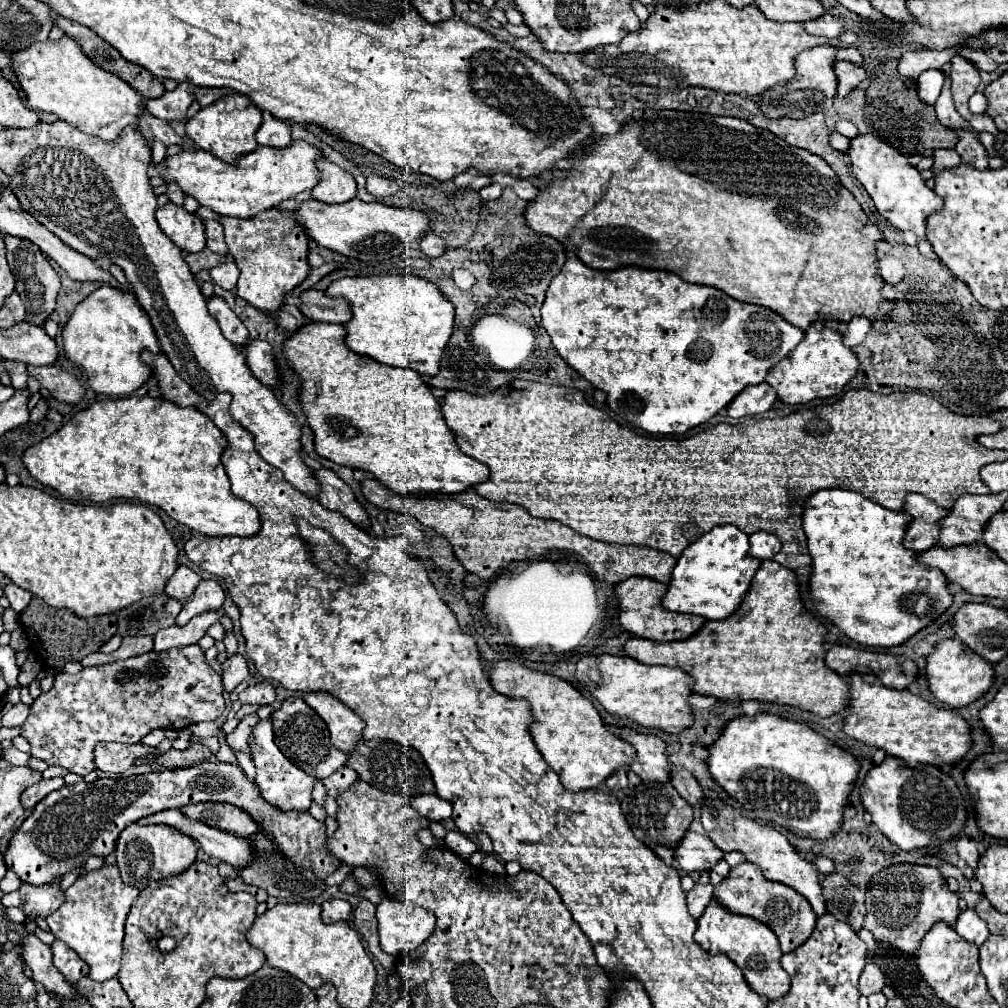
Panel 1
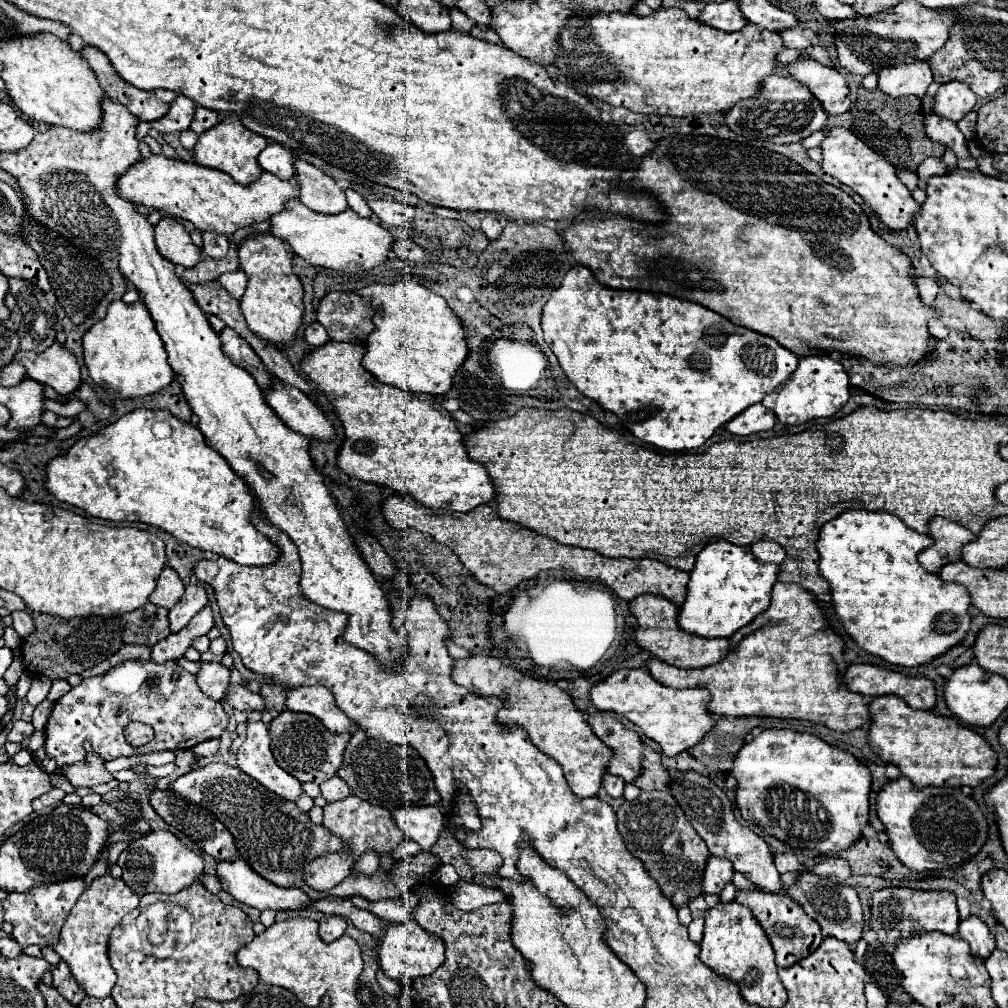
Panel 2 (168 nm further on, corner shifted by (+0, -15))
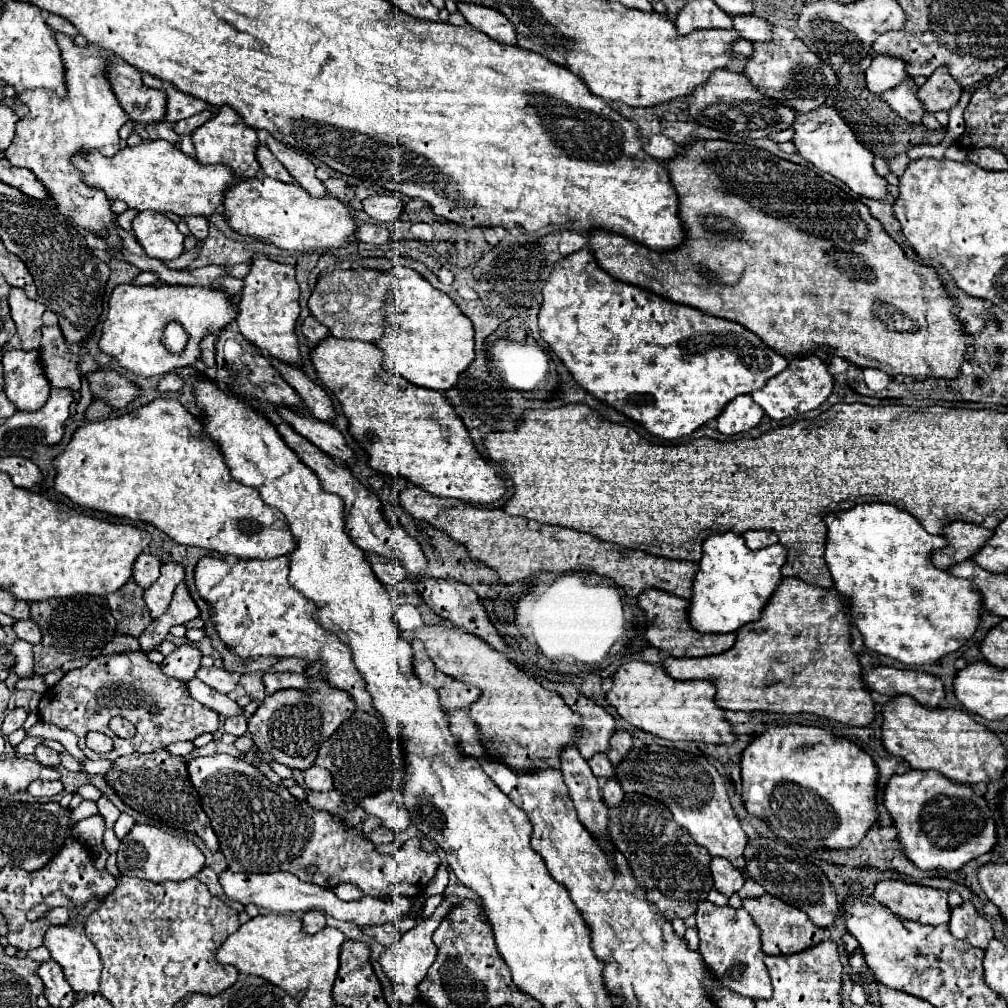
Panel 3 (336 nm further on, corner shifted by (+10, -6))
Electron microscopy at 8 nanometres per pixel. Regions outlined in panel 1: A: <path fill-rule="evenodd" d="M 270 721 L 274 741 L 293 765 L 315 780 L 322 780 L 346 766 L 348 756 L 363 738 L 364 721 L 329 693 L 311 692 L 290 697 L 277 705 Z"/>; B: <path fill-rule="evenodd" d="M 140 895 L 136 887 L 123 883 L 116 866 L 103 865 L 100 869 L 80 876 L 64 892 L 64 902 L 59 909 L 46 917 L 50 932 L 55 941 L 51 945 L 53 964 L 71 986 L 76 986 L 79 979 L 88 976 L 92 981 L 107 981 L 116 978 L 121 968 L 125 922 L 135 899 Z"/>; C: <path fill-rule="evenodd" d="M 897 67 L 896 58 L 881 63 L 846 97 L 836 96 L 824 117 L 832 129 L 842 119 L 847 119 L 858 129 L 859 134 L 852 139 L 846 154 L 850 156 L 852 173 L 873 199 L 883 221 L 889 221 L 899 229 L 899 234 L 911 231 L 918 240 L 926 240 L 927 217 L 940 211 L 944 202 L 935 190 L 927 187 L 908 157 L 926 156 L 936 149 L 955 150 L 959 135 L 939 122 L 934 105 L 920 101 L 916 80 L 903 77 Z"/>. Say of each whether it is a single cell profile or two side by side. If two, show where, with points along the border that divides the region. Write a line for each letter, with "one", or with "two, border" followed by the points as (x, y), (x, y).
A: two, border (301, 695), (326, 724), (330, 742), (347, 756)
B: two, border (55, 938), (62, 940), (86, 964), (88, 975)
C: two, border (859, 134), (868, 132), (878, 136), (907, 157)

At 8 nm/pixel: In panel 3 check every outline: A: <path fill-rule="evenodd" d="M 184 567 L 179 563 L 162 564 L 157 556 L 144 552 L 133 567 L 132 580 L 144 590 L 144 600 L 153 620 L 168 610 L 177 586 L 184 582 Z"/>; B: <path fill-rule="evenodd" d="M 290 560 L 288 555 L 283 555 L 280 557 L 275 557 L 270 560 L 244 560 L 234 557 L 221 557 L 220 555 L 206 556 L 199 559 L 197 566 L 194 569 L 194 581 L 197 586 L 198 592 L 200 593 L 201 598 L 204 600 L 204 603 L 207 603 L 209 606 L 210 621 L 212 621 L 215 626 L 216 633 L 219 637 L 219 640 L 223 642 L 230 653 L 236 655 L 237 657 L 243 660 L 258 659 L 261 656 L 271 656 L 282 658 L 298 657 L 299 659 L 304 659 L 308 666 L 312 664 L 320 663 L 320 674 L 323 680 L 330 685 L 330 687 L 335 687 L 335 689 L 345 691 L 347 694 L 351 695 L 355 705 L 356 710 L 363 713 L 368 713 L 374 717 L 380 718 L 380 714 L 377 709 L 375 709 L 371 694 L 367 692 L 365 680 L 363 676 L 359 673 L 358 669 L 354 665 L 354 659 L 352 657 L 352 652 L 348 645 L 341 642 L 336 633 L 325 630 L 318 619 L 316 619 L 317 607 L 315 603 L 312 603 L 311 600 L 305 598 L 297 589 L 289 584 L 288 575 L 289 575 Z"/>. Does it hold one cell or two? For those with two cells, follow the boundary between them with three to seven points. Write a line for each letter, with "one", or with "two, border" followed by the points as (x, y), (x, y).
A: two, border (162, 564), (156, 581), (144, 590)
B: one

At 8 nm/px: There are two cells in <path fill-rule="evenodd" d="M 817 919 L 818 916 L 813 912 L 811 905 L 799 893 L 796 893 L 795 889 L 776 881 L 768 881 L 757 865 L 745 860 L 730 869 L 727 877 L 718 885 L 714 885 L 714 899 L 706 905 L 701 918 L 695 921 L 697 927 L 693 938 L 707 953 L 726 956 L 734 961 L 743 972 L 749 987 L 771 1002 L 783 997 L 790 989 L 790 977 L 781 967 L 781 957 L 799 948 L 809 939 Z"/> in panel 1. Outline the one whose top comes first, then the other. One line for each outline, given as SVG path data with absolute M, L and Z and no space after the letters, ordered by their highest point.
M747 860L730 869L727 877L714 885L714 898L729 913L746 915L767 925L777 936L784 954L799 948L809 939L818 919L811 905L795 889L768 881L761 869Z
M715 898L706 905L703 915L695 922L697 927L693 938L696 943L711 955L726 956L734 961L755 993L767 998L769 1002L788 993L790 977L780 964L784 953L781 952L777 936L767 925L746 915L729 913Z

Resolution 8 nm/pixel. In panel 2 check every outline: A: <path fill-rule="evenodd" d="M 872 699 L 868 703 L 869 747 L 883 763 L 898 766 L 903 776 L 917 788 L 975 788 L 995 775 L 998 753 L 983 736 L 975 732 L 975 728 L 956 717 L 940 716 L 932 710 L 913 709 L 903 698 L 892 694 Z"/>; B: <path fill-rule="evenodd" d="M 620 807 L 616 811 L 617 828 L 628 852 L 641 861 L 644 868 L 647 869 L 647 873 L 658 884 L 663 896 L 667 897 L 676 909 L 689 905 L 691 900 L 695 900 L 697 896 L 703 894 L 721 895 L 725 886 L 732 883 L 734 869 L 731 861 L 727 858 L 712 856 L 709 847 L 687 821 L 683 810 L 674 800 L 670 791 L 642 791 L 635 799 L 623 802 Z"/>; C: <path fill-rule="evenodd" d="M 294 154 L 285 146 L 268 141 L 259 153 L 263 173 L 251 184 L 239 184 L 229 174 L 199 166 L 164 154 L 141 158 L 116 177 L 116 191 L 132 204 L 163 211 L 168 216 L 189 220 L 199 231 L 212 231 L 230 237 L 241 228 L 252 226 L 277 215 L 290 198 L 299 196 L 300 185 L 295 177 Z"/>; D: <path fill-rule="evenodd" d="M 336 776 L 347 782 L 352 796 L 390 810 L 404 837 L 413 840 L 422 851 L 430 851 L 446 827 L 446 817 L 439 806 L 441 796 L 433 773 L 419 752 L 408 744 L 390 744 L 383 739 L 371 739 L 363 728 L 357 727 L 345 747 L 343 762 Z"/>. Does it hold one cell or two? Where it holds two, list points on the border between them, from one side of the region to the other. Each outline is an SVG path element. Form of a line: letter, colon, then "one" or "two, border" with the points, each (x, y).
A: one
B: two, border (712, 856), (703, 867), (702, 891), (704, 893)
C: two, border (263, 171), (270, 171), (281, 179), (286, 180), (293, 174)
D: two, border (438, 806), (436, 804), (401, 806), (396, 807), (390, 812)

